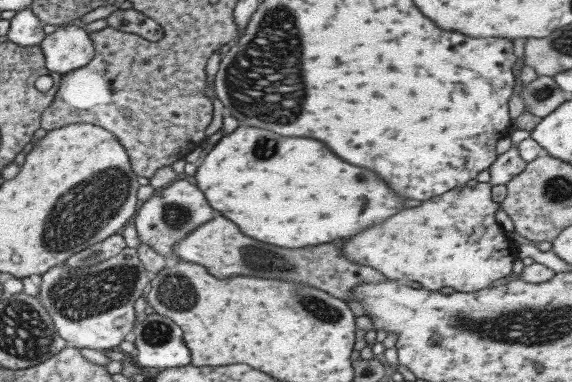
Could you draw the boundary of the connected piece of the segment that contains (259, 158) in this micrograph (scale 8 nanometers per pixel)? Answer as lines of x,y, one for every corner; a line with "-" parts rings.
238,126
237,130
223,136
205,154
205,158
201,160
196,168
193,178
195,178
195,186
205,194
205,200
209,202
209,206
213,210
221,212
221,216
227,216
227,220
231,220
239,228
241,234
253,236
259,242
267,242
267,244
273,244
273,246
279,246
279,248
303,248
303,246
313,246
313,244
331,243
331,240
337,240
337,238
351,238
364,228
372,226
372,224
379,224
388,216
393,216
396,212
404,209
403,201
405,198
387,188
387,184
383,184
383,180
379,180
371,170
351,166
351,164
339,160
337,156
333,156
329,152
329,148
323,148
323,154
321,154
321,142
309,140
309,138
283,138
283,136
277,136
273,132
259,130
259,128
247,128
247,126

